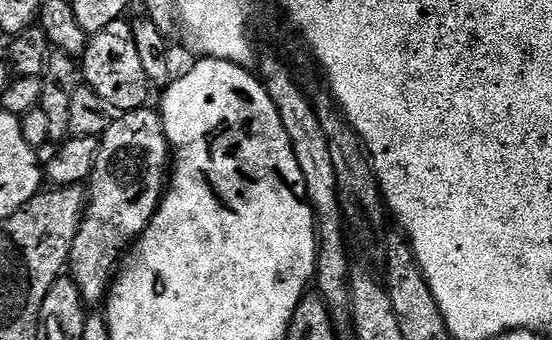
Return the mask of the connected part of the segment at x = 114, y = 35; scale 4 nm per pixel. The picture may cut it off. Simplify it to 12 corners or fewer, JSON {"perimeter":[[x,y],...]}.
{"perimeter":[[127,18],[89,38],[82,79],[113,112],[149,104]]}

